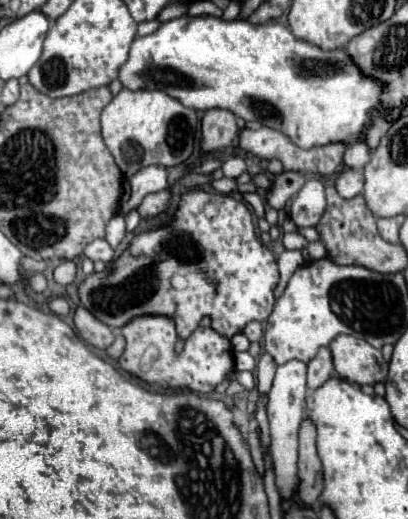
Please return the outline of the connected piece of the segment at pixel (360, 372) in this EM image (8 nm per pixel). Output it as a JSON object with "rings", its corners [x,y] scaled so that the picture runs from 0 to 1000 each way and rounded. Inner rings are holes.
{"rings":[[[831,644],[811,663],[816,701],[836,728],[865,740],[924,740],[949,732],[949,697],[934,674],[914,671],[895,655],[855,644]]]}

